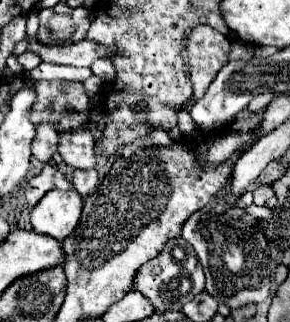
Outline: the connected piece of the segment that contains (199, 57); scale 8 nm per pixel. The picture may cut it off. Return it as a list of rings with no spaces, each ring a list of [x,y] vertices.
[[[196,27],[188,39],[190,75],[194,83],[194,97],[200,99],[216,73],[226,65],[230,53],[230,41],[226,35],[212,27]]]

